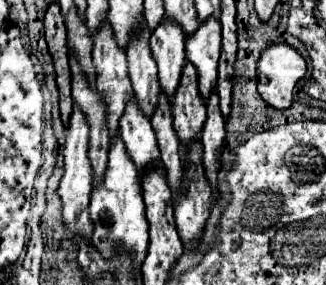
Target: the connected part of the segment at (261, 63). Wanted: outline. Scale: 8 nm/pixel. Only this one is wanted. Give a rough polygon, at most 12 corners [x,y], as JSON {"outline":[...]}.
{"outline":[[269,44],[257,60],[257,90],[273,108],[289,108],[305,76],[303,56]]}

